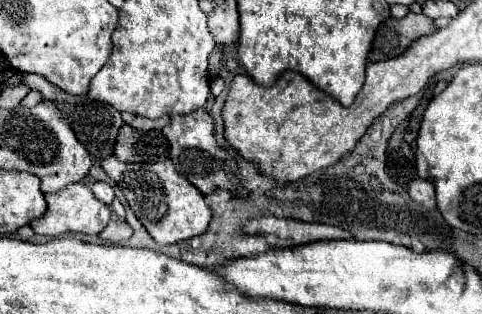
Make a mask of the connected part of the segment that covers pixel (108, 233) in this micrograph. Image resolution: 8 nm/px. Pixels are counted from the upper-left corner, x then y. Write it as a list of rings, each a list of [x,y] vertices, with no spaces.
[[[110,220],[98,236],[108,244],[122,244],[132,236],[132,228],[124,220]]]

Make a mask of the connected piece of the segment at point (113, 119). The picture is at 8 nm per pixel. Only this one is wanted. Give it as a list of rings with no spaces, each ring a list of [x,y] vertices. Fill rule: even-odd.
[[[24,74],[24,84],[28,88],[36,88],[42,92],[42,100],[56,100],[58,108],[70,116],[68,120],[72,122],[74,126],[74,134],[78,136],[78,140],[86,146],[86,150],[94,156],[94,160],[102,160],[102,158],[110,158],[114,156],[114,144],[116,144],[116,136],[122,128],[122,118],[120,118],[120,112],[114,110],[110,104],[96,104],[96,102],[90,102],[86,104],[86,96],[70,96],[68,92],[56,88],[54,84],[50,84],[48,80],[44,80],[42,76],[36,76],[36,74]]]

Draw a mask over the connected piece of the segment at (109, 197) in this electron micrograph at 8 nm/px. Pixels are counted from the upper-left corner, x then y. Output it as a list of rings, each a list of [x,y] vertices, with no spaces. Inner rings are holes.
[[[96,182],[94,186],[92,186],[92,192],[94,192],[94,196],[100,200],[100,202],[104,202],[104,204],[112,204],[112,200],[114,200],[114,190],[110,188],[110,184],[106,184],[106,182]]]

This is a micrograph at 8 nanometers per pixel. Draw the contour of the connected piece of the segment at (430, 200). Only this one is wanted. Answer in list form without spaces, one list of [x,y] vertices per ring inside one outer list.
[[[416,178],[414,182],[410,182],[408,186],[408,194],[412,196],[414,202],[418,202],[420,206],[428,208],[428,210],[434,210],[436,208],[436,194],[434,194],[434,188],[428,180],[420,180]]]

